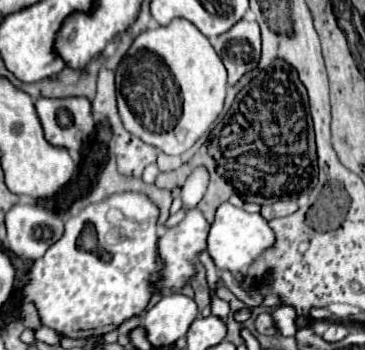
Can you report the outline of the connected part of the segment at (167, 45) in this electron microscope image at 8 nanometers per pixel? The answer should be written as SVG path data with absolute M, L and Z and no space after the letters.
M175 18L169 26L149 28L141 32L123 60L117 66L117 106L125 130L141 138L145 144L151 144L165 154L181 154L189 150L201 136L209 134L223 112L225 90L227 90L227 72L213 50L209 40L197 30L195 24L185 18Z

